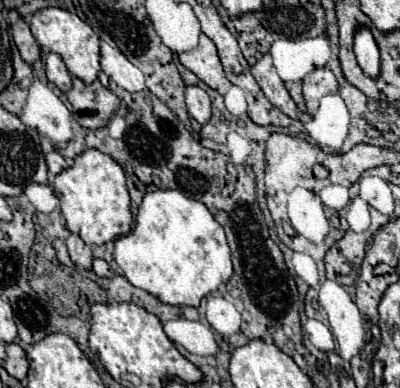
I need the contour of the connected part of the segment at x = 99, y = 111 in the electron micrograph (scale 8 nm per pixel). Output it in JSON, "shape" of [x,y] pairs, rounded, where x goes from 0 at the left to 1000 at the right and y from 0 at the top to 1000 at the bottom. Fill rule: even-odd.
{"shape":[[[180,204],[180,229],[165,240],[185,281],[185,307],[210,332],[250,332],[270,322],[280,291],[290,291],[300,255],[250,209],[210,219],[200,204]]]}

